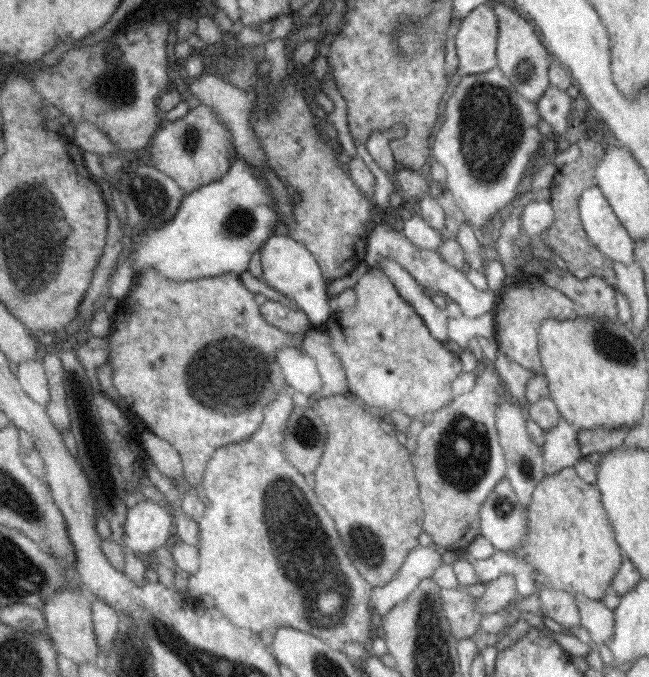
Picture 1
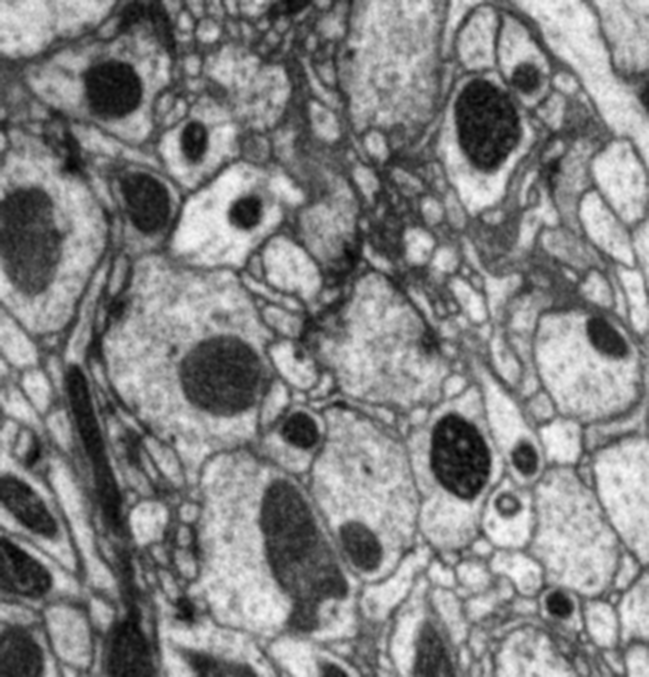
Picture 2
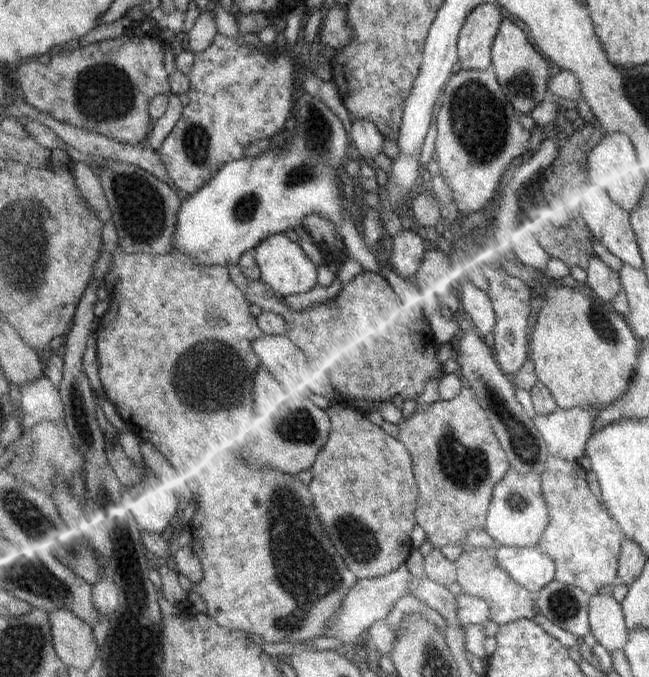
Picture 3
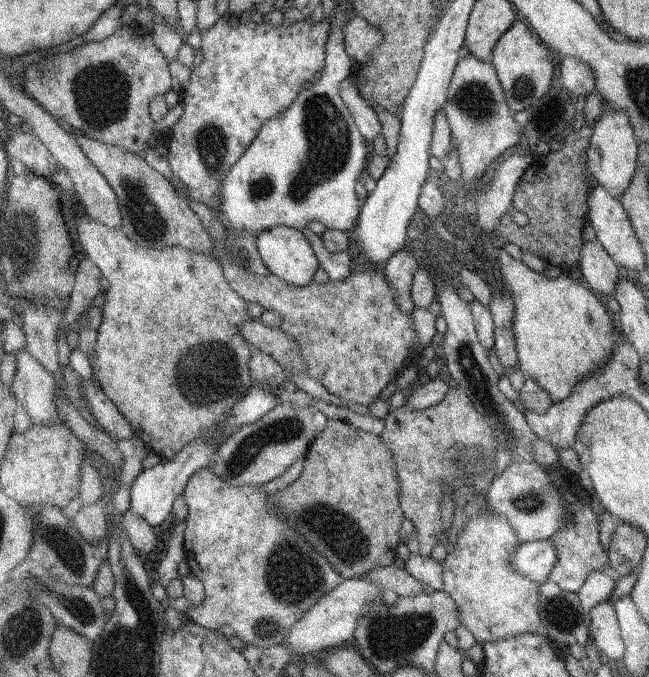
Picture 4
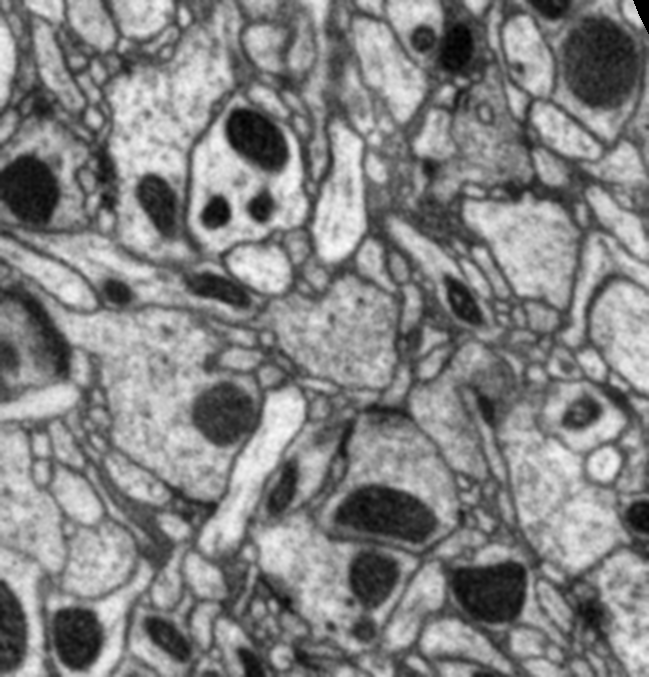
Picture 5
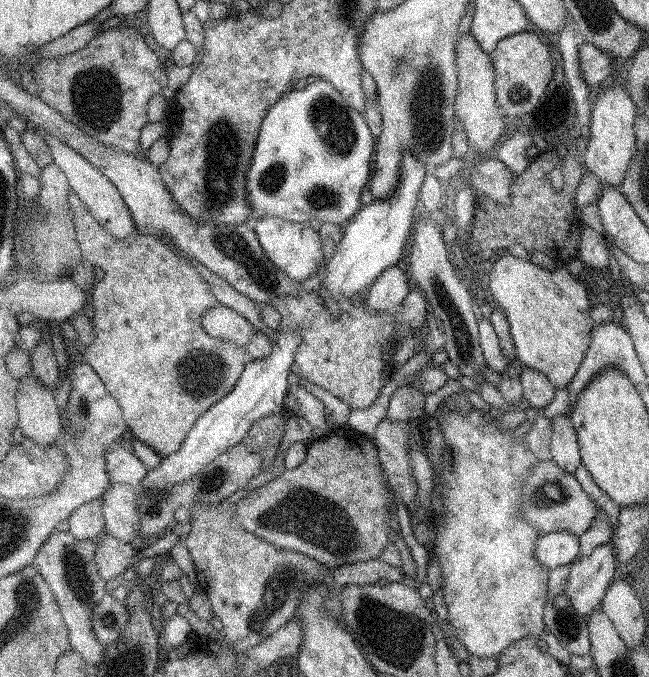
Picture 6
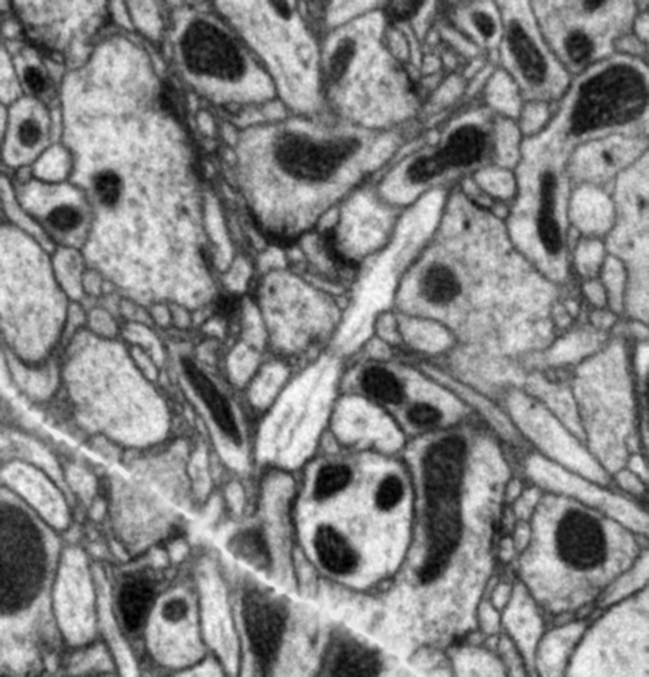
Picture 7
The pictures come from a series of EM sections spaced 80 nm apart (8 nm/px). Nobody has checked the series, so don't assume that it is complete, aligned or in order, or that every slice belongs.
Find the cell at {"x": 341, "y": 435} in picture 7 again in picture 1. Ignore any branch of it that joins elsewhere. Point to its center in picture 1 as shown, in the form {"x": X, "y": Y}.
{"x": 288, "y": 267}

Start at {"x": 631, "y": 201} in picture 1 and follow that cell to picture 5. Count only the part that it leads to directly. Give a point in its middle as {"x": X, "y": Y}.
{"x": 532, "y": 61}

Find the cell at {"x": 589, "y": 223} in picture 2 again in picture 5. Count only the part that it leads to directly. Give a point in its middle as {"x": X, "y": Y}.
{"x": 559, "y": 131}

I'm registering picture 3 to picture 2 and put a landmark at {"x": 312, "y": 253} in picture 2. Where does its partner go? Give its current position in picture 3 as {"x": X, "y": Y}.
{"x": 308, "y": 255}

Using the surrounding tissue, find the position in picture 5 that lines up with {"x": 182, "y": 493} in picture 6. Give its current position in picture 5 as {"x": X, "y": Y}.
{"x": 244, "y": 533}

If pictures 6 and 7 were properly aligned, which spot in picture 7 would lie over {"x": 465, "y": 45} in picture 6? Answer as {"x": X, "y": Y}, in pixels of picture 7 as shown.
{"x": 233, "y": 652}

